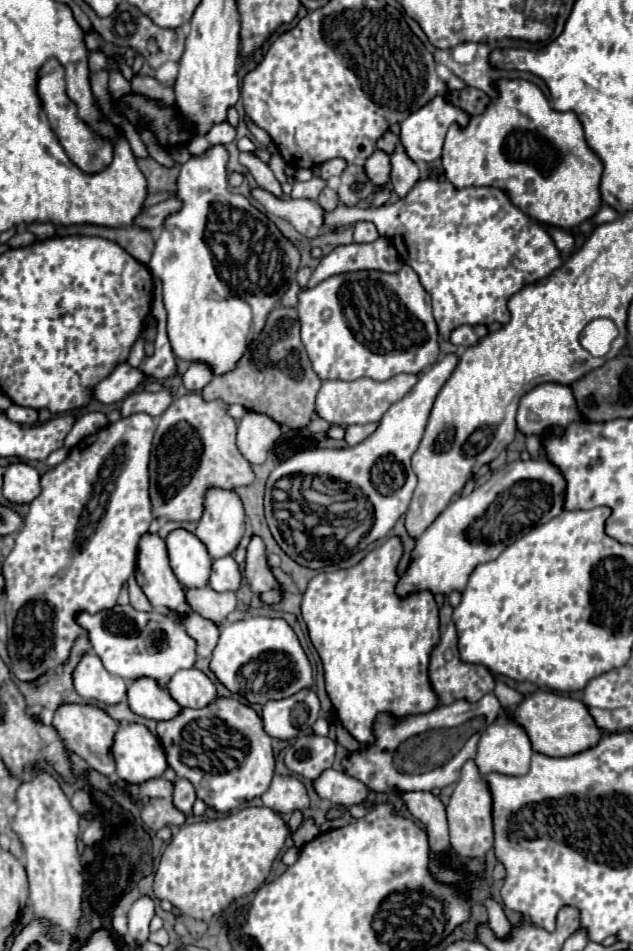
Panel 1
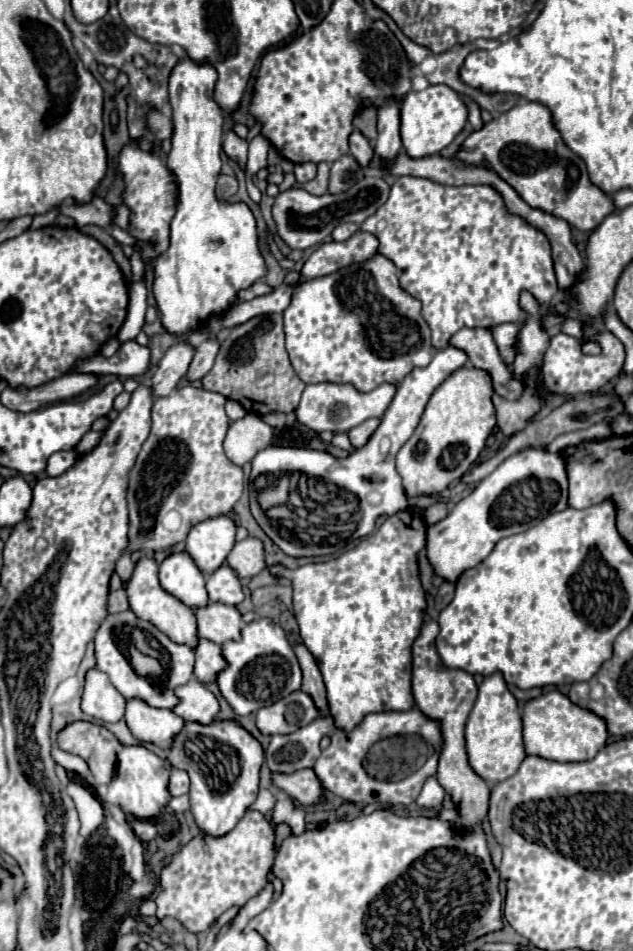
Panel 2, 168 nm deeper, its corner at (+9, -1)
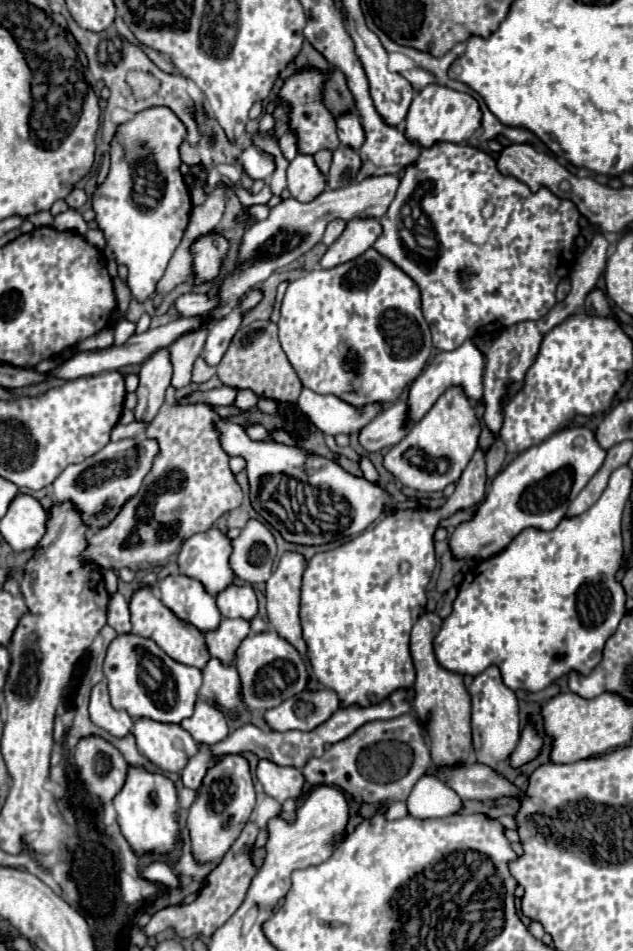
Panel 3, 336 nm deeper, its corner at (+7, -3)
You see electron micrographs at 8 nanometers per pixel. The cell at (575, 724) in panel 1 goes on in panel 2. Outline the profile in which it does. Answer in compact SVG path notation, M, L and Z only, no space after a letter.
M559 691L543 693L523 705L523 741L527 755L551 761L587 761L599 753L607 737L609 733L601 717L573 705L569 697Z

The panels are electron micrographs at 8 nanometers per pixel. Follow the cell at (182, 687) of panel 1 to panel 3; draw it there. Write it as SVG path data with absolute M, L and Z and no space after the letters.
M197 701L193 717L185 719L181 727L191 733L197 747L211 747L229 735L225 715L205 701Z

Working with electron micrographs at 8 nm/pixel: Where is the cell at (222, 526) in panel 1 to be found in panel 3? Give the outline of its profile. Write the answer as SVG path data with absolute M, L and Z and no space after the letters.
M209 529L189 537L177 557L179 573L197 579L207 593L217 595L233 583L233 571L229 567L231 545L229 539L217 531Z

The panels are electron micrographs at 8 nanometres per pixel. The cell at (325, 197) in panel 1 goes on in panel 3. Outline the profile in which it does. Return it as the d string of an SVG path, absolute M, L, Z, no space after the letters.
M321 149L313 157L315 157L317 167L323 171L323 175L327 175L329 173L329 165L331 165L331 151L329 149Z

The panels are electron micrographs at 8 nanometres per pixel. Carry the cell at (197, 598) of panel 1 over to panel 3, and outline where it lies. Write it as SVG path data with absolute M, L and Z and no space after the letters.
M223 619L217 631L205 635L211 657L219 659L225 665L233 665L235 651L241 641L249 635L249 623L245 619Z

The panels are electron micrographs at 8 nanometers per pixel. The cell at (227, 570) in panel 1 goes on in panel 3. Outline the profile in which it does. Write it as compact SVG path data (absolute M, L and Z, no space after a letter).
M231 585L225 591L217 593L217 607L219 607L219 611L225 619L239 617L239 619L251 621L257 615L257 597L255 597L255 591L249 585Z

